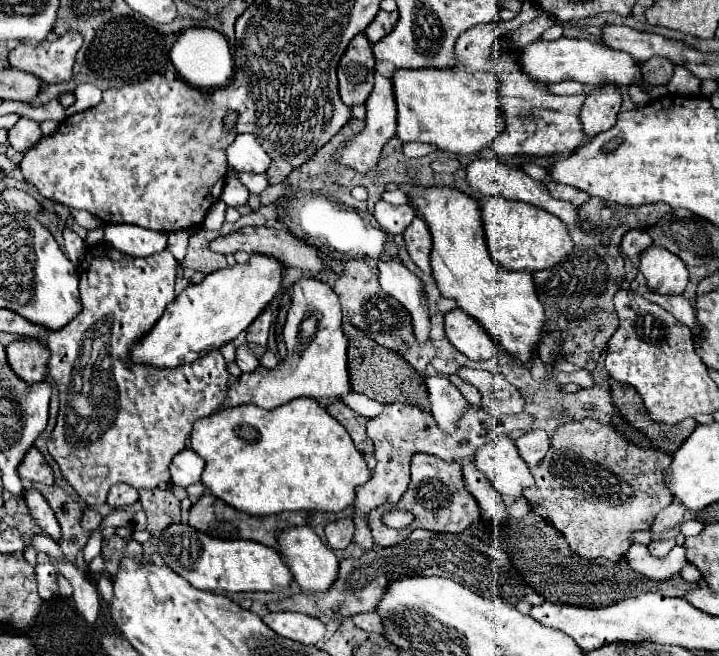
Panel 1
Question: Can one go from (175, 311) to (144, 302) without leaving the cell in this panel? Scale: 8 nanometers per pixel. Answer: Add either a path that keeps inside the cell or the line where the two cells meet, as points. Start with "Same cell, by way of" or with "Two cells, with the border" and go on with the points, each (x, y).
Two cells, with the border (177, 295), (176, 299), (166, 306), (164, 313), (152, 326), (152, 329), (148, 330), (130, 348), (129, 355)

